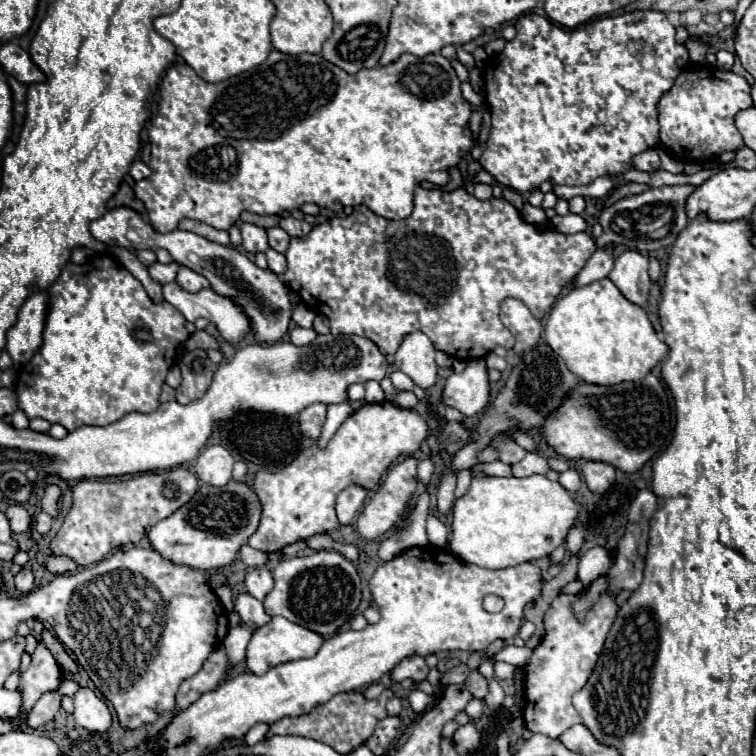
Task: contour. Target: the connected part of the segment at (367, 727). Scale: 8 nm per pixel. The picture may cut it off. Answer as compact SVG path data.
M383 690L377 700L365 700L359 692L337 694L333 700L329 700L325 704L313 708L311 712L307 712L303 716L295 716L295 718L289 718L287 716L287 718L277 720L269 728L269 734L267 736L273 736L273 734L305 736L305 738L313 738L313 740L319 740L323 744L329 744L331 748L335 748L341 754L349 754L353 748L357 748L359 744L363 744L373 734L377 722L387 716L385 704L391 698L393 698L393 692L391 690Z

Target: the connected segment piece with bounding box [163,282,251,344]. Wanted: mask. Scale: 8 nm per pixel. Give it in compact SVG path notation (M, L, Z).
M169 282L169 284L163 286L163 298L165 298L167 302L171 302L171 304L187 318L187 322L195 322L195 320L201 318L201 316L207 318L211 324L217 326L219 334L221 334L229 344L241 342L243 336L251 332L251 320L249 320L249 316L243 312L243 308L241 308L237 302L233 302L231 298L227 298L227 296L219 296L217 292L213 292L213 288L205 288L205 290L197 292L197 294L189 294L189 292L185 292L177 282Z

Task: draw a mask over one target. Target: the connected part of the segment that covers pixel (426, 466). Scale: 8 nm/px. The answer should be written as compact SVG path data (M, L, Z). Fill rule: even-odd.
M431 460L419 462L417 464L417 478L427 486L431 482L431 476L433 476L433 462Z

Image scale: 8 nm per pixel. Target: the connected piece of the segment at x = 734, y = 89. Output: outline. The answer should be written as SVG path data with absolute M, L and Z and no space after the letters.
M713 66L685 70L659 100L661 144L681 162L701 162L719 152L737 150L743 146L743 138L733 124L733 116L751 104L751 86L745 78Z

